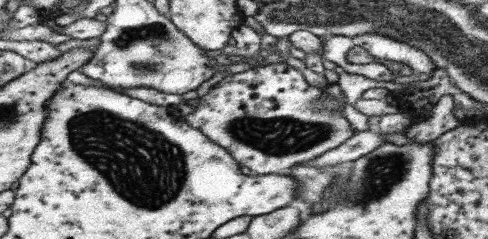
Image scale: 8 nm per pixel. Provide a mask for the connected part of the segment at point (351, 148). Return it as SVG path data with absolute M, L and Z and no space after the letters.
M379 129L356 132L351 139L345 141L343 145L339 145L338 149L325 153L325 156L319 157L317 160L301 164L315 167L353 164L364 155L375 151L379 145L387 143L385 136L387 134L382 133Z

